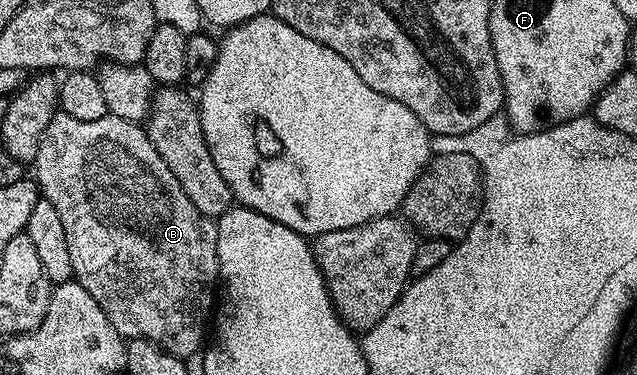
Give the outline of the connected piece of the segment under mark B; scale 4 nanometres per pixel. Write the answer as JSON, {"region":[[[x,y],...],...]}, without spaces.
{"region":[[[57,113],[46,125],[46,133],[42,137],[42,145],[38,145],[38,157],[34,164],[35,178],[44,179],[38,187],[39,194],[58,209],[58,217],[62,217],[62,226],[66,229],[66,245],[70,245],[70,261],[72,262],[72,274],[75,282],[80,283],[102,305],[106,317],[118,329],[118,333],[133,339],[151,339],[153,343],[166,345],[167,351],[172,355],[192,357],[197,354],[200,342],[204,339],[204,315],[211,316],[214,311],[214,292],[218,287],[219,261],[218,245],[216,244],[216,224],[211,219],[204,218],[198,209],[194,209],[194,201],[186,197],[186,189],[178,185],[178,177],[170,173],[166,161],[158,157],[158,149],[148,139],[147,130],[141,124],[131,123],[117,115],[103,115],[98,121],[78,121],[78,117],[70,117],[63,113]]]}

